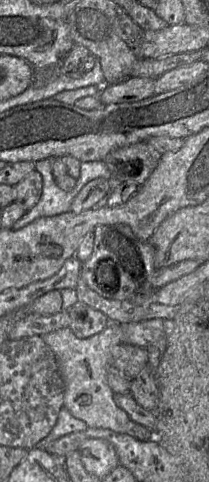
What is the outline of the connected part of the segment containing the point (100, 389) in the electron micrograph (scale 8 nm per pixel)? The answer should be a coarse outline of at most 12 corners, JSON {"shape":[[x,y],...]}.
{"shape":[[122,325],[78,338],[41,335],[64,383],[63,406],[89,428],[131,433],[107,381]]}

